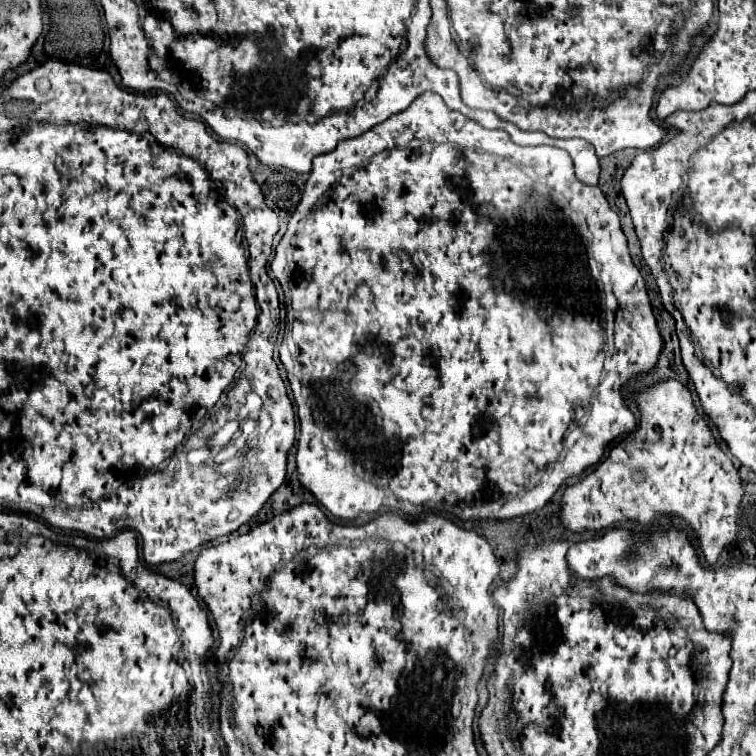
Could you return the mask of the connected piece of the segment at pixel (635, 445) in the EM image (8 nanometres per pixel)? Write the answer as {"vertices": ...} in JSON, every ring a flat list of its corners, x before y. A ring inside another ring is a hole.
{"vertices":[[670,377,634,393,634,403,640,411,640,423,636,431,626,435,608,453,608,457,604,457,586,477,582,477,582,481,570,485,564,491,564,497,560,501,560,521,564,529,580,533,608,529,618,521,638,521,642,525,650,525,662,515,676,515,688,527,692,527,706,563,712,565,728,545,740,541,738,509,744,499,742,477,728,455,720,449,706,419,702,419,702,415,694,407,688,387,684,387,678,379]]}

